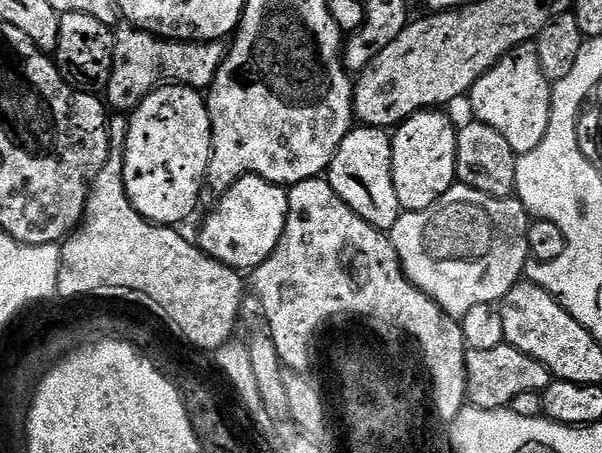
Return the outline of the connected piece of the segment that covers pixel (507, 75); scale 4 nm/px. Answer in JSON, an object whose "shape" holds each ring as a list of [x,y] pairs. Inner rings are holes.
{"shape":[[[529,43],[518,45],[506,57],[495,62],[467,94],[467,102],[473,108],[472,116],[487,127],[495,127],[495,131],[511,143],[514,153],[518,155],[531,151],[543,141],[552,98],[551,82],[539,67],[536,48]]]}

